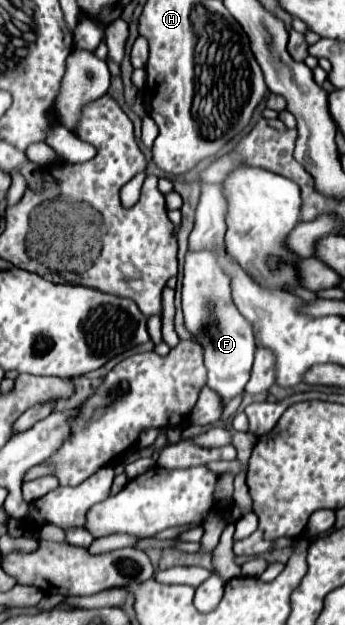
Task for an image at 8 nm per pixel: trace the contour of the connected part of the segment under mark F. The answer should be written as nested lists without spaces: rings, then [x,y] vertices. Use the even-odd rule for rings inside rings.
[[[213,250],[185,254],[183,268],[183,316],[187,330],[205,350],[207,386],[221,396],[223,406],[227,406],[237,394],[245,390],[249,382],[249,372],[255,354],[253,328],[233,306],[231,298],[231,276],[221,268],[219,254]]]

